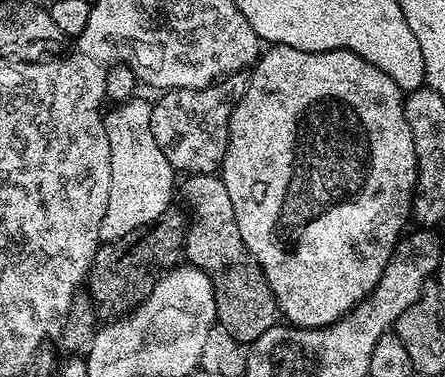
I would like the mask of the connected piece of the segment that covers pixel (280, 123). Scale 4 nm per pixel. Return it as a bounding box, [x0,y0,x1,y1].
[218,45,418,327]

